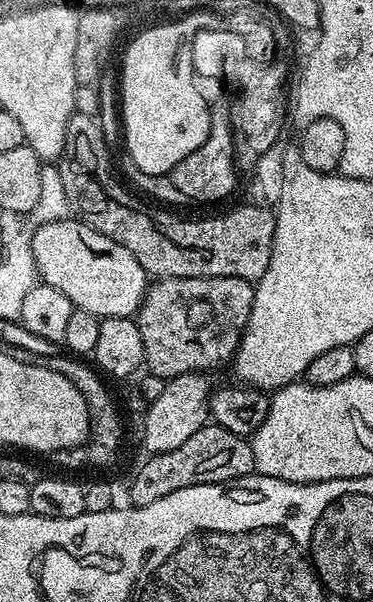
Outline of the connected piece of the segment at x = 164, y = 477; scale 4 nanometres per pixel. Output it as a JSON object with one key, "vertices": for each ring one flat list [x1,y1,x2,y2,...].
{"vertices":[[213,424,192,432,192,436,188,436,180,448,172,448,172,452,163,454,150,454,147,459,135,472,134,483,130,486,129,501,135,506,147,506,152,504,152,500,160,500,160,496,168,496,168,492,180,492,180,488,196,484,232,482,255,469,253,445,238,434,228,432,228,428]]}

